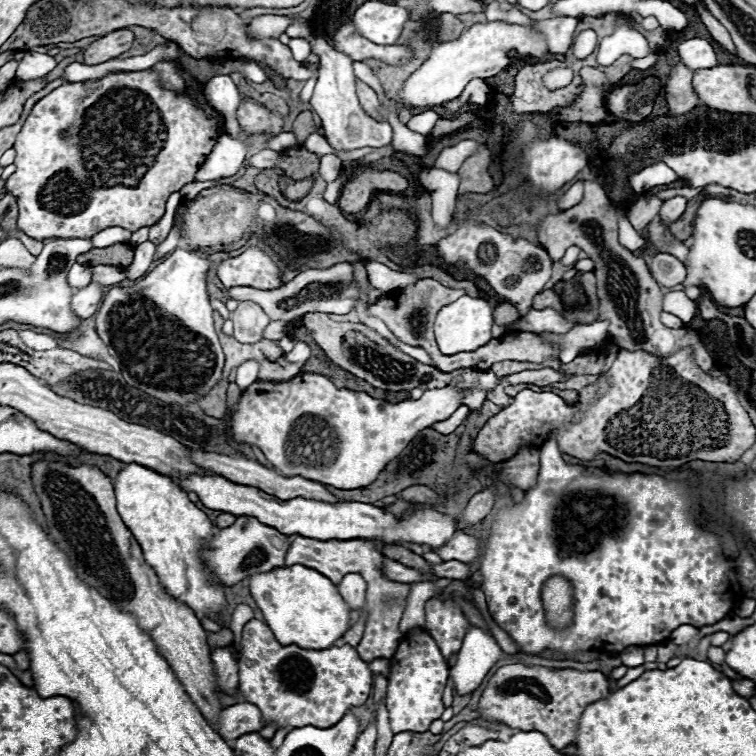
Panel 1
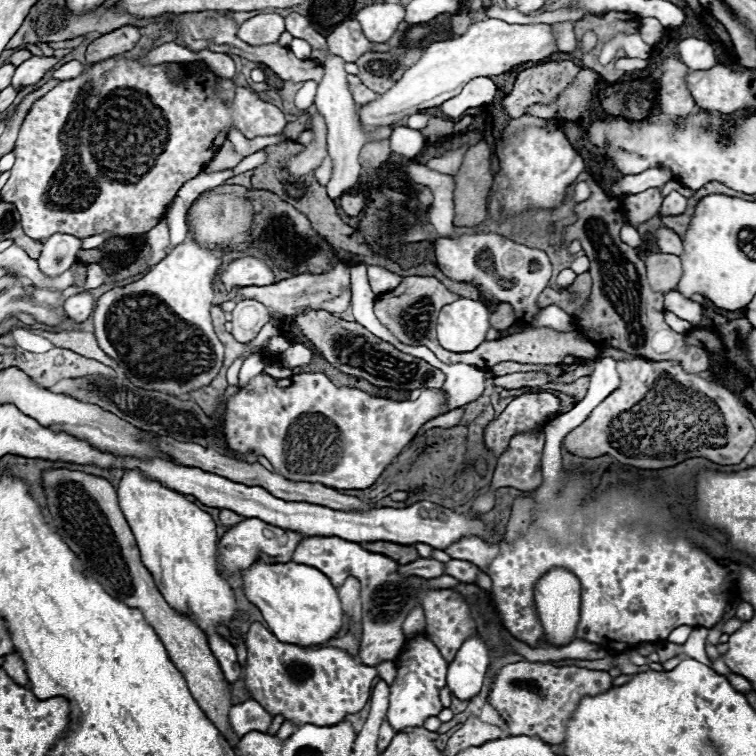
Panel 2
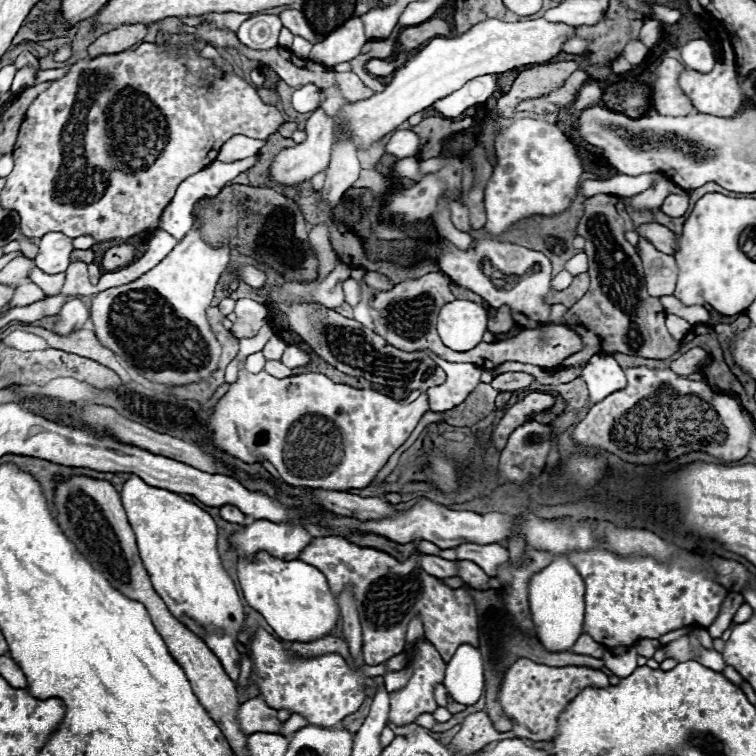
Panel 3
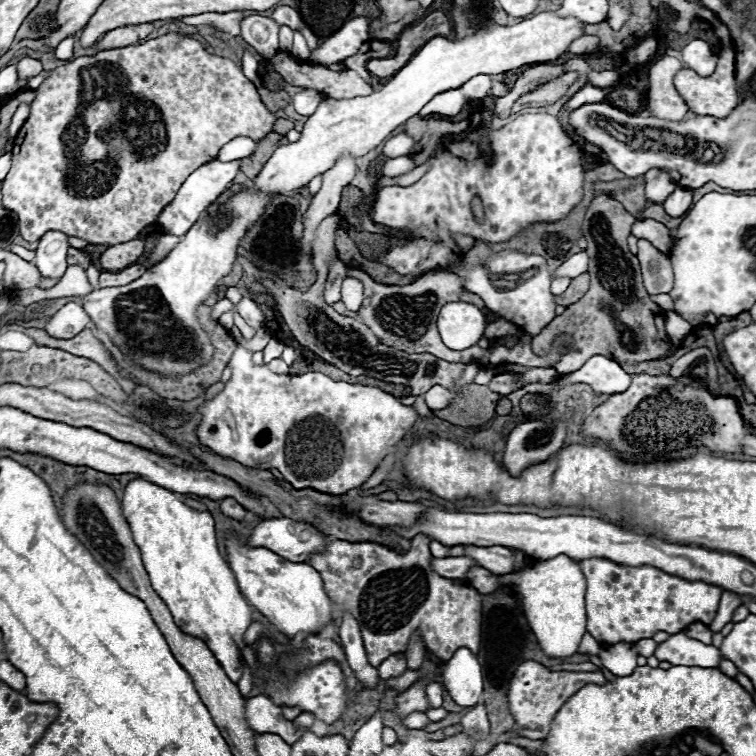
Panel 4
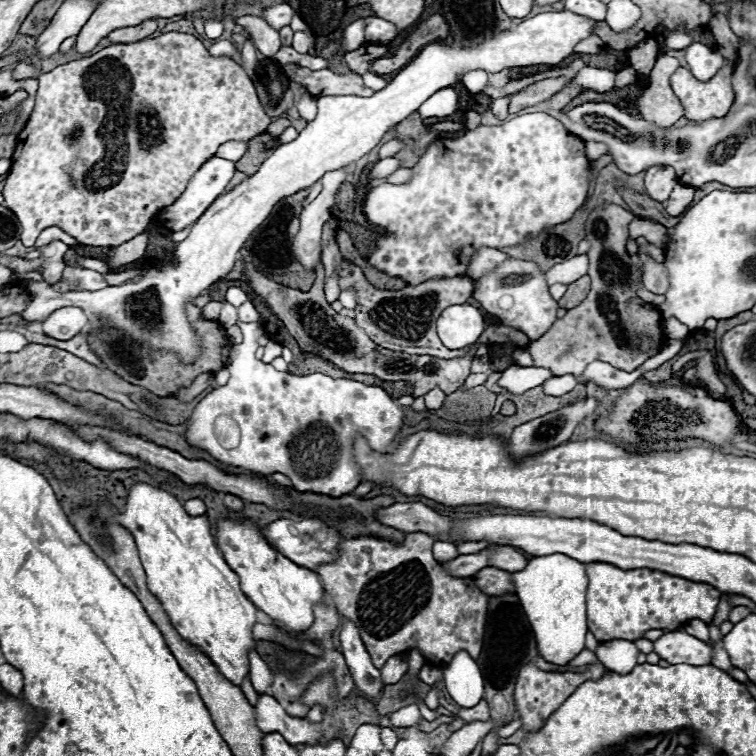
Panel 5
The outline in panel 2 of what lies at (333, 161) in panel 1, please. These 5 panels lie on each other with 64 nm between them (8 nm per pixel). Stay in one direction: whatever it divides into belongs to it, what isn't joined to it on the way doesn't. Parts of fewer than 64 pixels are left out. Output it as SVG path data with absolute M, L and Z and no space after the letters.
M326 156L326 158L324 158L324 162L316 168L314 176L316 176L316 180L318 180L320 184L326 184L326 182L330 180L330 174L332 174L332 158L330 158L330 156Z

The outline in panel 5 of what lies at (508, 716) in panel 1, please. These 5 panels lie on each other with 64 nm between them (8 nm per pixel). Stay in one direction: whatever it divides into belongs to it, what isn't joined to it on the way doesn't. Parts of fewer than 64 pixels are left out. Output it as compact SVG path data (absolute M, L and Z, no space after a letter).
M528 662L526 666L522 666L522 670L518 672L516 688L514 688L514 704L516 704L516 710L520 712L522 730L526 730L526 732L538 732L546 724L546 718L550 718L550 714L582 682L588 682L590 678L602 678L604 672L606 672L606 668L602 664L590 664L590 668L584 670L584 672L544 672L534 662Z

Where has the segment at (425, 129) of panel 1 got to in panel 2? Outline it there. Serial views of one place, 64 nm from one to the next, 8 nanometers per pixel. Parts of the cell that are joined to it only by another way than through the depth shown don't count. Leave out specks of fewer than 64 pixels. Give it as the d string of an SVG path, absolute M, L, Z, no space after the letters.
M424 112L422 114L412 114L408 118L408 128L412 128L412 130L424 130L432 118L434 118L432 114L424 114Z

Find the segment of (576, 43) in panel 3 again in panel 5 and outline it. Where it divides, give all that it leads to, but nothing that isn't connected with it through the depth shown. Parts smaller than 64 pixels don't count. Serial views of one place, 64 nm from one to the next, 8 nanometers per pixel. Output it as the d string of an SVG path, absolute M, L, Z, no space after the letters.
M592 34L590 38L578 42L578 46L576 46L574 50L576 50L578 54L598 54L598 52L602 50L602 46L604 46L604 42L602 42L596 34Z

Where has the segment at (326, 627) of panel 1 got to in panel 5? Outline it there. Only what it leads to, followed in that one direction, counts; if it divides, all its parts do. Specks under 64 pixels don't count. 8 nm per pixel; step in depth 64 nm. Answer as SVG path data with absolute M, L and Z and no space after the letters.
M220 520L216 536L226 562L240 578L242 592L258 610L290 632L304 632L314 624L314 606L324 602L324 588L314 570L298 566L278 550L270 548L254 522Z

